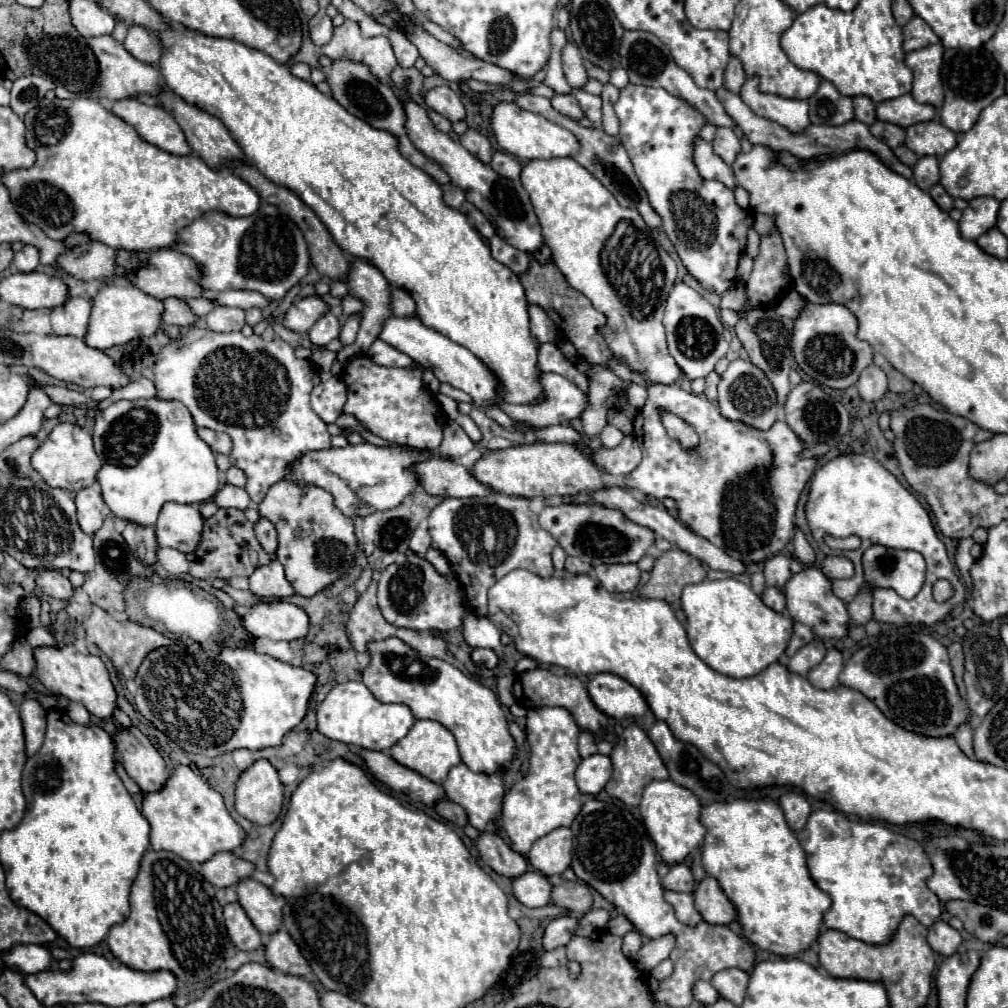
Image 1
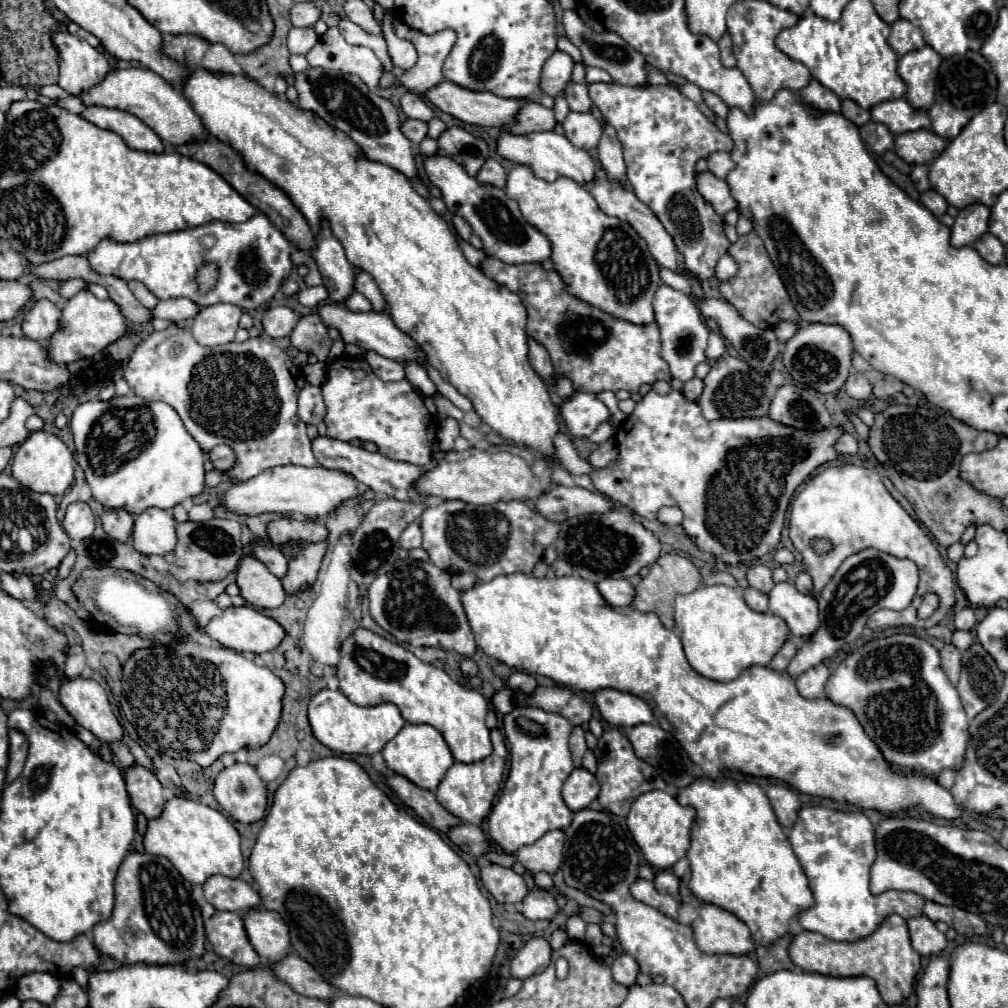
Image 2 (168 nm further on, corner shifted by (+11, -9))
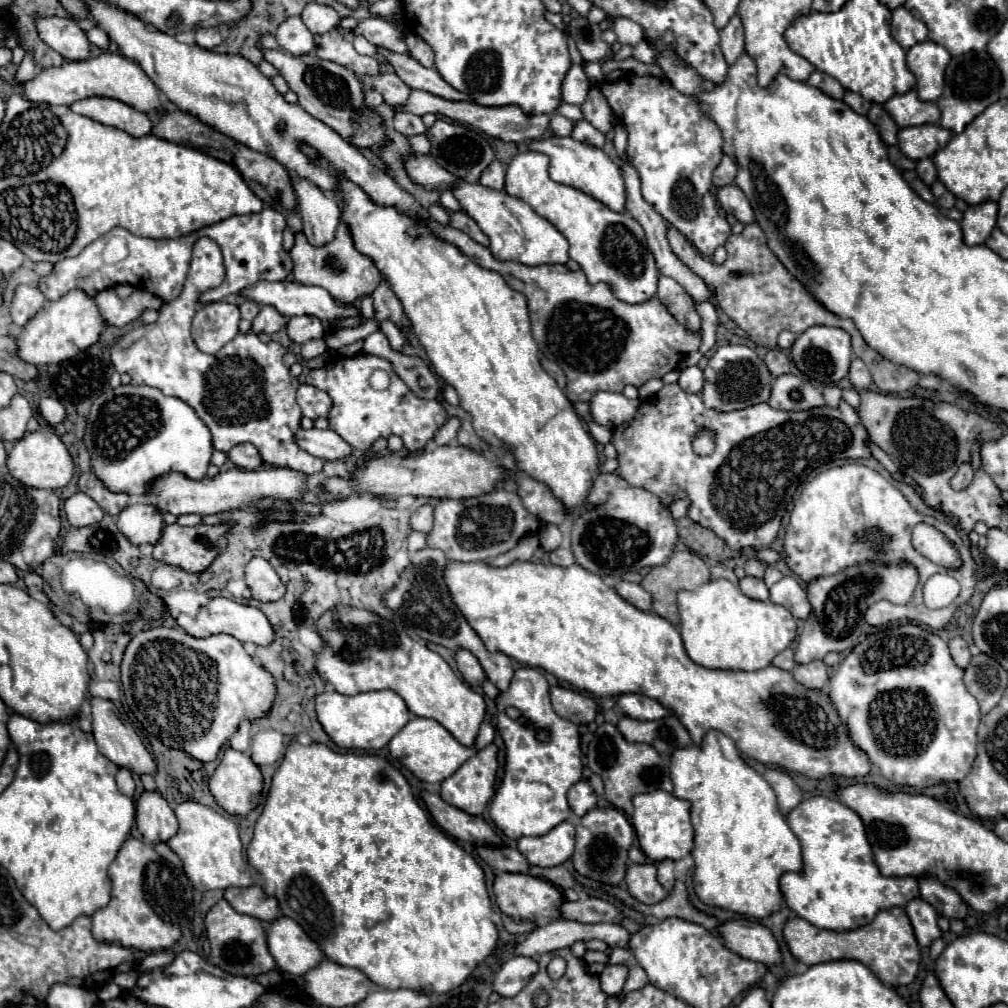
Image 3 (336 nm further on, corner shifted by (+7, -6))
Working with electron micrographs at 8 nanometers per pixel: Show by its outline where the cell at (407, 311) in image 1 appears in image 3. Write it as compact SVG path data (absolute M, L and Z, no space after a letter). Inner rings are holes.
M339 223L337 237L325 247L313 247L307 243L303 233L297 233L295 247L291 249L291 259L295 265L293 275L301 285L323 287L325 291L329 291L329 295L335 301L341 301L341 303L353 303L361 295L371 295L377 289L377 285L381 283L381 273L377 271L377 267L373 265L373 261L369 257L361 255L353 247L349 229L343 223Z

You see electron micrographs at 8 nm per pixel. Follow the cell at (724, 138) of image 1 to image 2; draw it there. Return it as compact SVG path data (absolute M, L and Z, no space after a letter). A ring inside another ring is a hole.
M717 152L707 158L707 170L721 180L733 170L733 166L735 166L735 162L731 160L731 156L727 152Z

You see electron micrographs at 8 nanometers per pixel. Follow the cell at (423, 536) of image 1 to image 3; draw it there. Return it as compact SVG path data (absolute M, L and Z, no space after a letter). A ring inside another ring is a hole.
M423 505L423 507L419 507L419 509L411 515L409 525L411 525L413 531L429 533L431 527L433 527L433 507L431 507L431 505Z

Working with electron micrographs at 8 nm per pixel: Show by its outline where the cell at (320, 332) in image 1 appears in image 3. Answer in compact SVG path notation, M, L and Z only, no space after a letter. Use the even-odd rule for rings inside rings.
M291 317L289 325L287 325L287 335L291 337L291 341L303 345L311 339L325 339L325 325L317 319L317 317Z

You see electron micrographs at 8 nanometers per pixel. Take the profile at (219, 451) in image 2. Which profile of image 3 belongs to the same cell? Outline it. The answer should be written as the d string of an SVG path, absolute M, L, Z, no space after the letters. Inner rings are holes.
M241 443L241 445L235 445L227 457L231 459L233 465L241 467L241 469L257 469L261 467L261 457L257 453L257 449L251 445L251 443Z

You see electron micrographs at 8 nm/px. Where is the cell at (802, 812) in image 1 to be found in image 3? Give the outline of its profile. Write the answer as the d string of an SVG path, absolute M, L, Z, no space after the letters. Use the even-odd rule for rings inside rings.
M767 769L765 773L767 783L773 787L779 803L779 811L783 815L789 815L793 807L797 807L803 801L803 791L795 785L795 781L781 769Z

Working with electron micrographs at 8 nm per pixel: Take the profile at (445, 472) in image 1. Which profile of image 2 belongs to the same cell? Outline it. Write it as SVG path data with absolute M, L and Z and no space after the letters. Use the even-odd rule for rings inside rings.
M329 436L313 438L311 450L323 468L345 472L345 474L353 476L357 482L361 482L363 486L369 486L371 490L375 490L377 494L385 494L385 496L391 496L397 500L407 500L407 502L421 500L421 494L413 494L413 478L417 478L417 474L423 472L419 466L407 464L407 462L393 462L379 452L367 452L365 448L359 448L349 442L329 438Z

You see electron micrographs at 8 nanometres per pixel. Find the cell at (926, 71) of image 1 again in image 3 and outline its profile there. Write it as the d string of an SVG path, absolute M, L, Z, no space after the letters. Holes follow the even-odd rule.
M921 41L907 51L907 67L917 77L919 99L937 101L941 97L949 59L949 51L933 41Z

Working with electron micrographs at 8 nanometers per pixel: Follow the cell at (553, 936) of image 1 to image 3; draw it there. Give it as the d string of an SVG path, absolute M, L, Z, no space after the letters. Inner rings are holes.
M511 957L511 959L507 959L501 965L499 973L495 973L493 987L503 997L513 997L513 995L517 995L527 985L527 981L537 971L539 971L539 963L535 959L529 959L529 957Z

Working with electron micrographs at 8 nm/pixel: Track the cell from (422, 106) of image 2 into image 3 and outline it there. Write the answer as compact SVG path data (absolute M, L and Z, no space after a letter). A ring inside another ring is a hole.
M381 73L377 77L361 77L363 89L377 89L391 107L401 107L409 99L411 87L405 85L395 73Z

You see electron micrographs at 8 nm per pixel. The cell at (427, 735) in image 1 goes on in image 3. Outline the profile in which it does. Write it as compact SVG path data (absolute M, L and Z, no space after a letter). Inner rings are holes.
M413 717L391 741L389 741L389 755L393 759L397 759L403 767L407 767L415 777L419 777L425 783L441 783L445 781L449 775L453 775L453 771L457 771L457 767L461 767L461 763L465 763L475 751L479 751L481 747L489 745L495 737L495 729L483 721L481 725L481 733L479 733L479 743L469 747L463 747L445 727L441 727L437 721L433 719L425 719L425 717Z

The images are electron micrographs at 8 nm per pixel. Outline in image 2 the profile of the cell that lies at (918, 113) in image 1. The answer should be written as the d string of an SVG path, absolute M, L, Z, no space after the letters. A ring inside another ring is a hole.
M897 98L897 100L889 100L889 102L881 102L873 106L871 118L875 122L885 124L893 134L903 134L903 132L921 130L921 128L931 126L929 112L909 106L905 98Z

